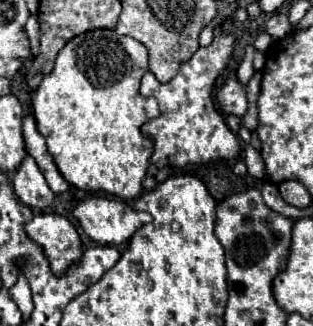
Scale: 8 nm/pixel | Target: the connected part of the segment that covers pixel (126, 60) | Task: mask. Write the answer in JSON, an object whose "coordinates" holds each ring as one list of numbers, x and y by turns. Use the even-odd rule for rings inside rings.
{"coordinates":[[89,30,89,32,79,34,79,36,75,36,73,40,69,40,69,42,65,44,65,48,59,52,59,56,57,56,57,60,55,60,53,72,43,78,43,82,39,84,39,88,37,88,37,92,35,92,35,96,33,96,33,118,35,118,35,122,37,122,37,130,39,130,39,132,45,136,45,140,47,140,47,148,49,148,51,156,53,156,53,160,55,160,59,172,63,174,63,178,65,178,71,186,75,186,75,188,79,188,79,190,95,190,95,192,101,190,101,192,113,194,113,196,123,198,123,200,135,200,135,198,141,194,141,182,143,182,143,178,145,178,145,174,147,174,149,158,151,158,151,154,153,154,153,142,151,142,149,136,143,134,141,126,143,126,147,120,161,116,161,110,157,108,155,98,143,98,143,96,139,94,139,84,141,84,141,78,143,78,143,74,145,74,147,70,149,70,149,66,147,66,147,48,145,48,141,42,137,42,135,38,131,38,131,36,119,36,115,30]]}

